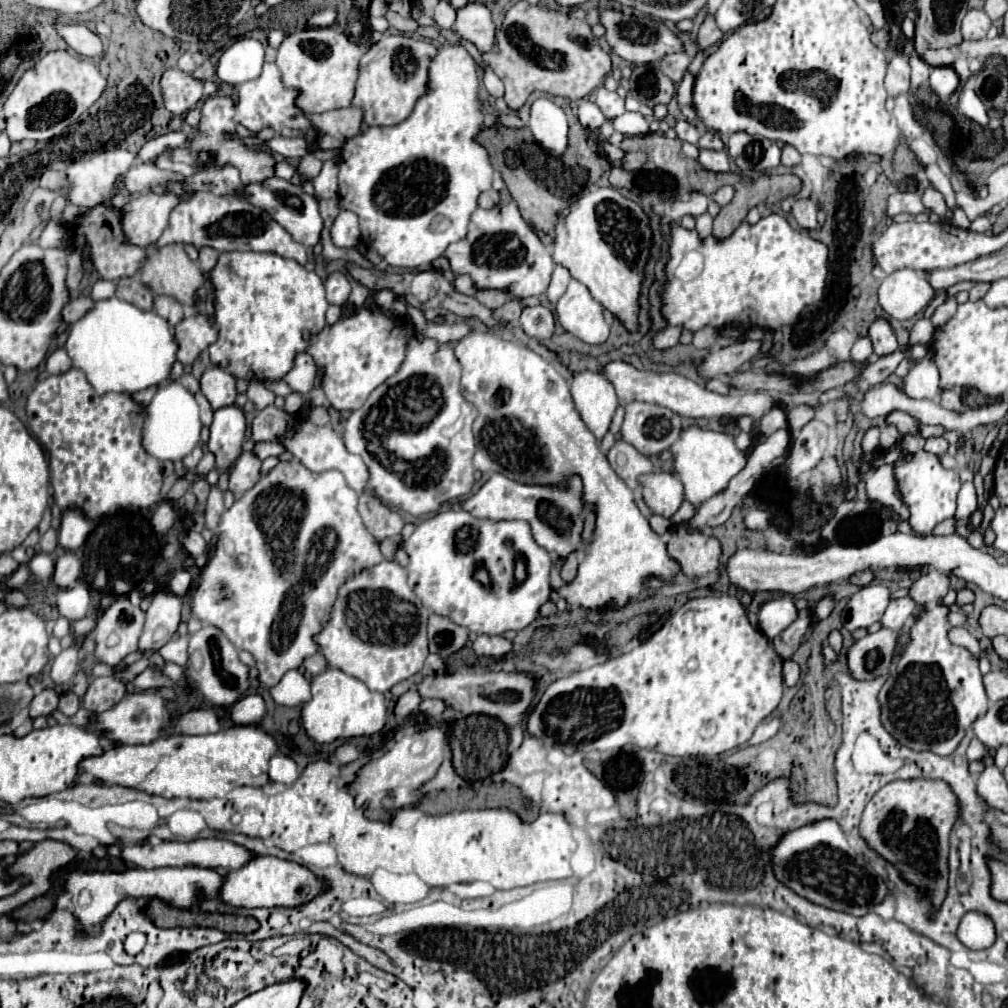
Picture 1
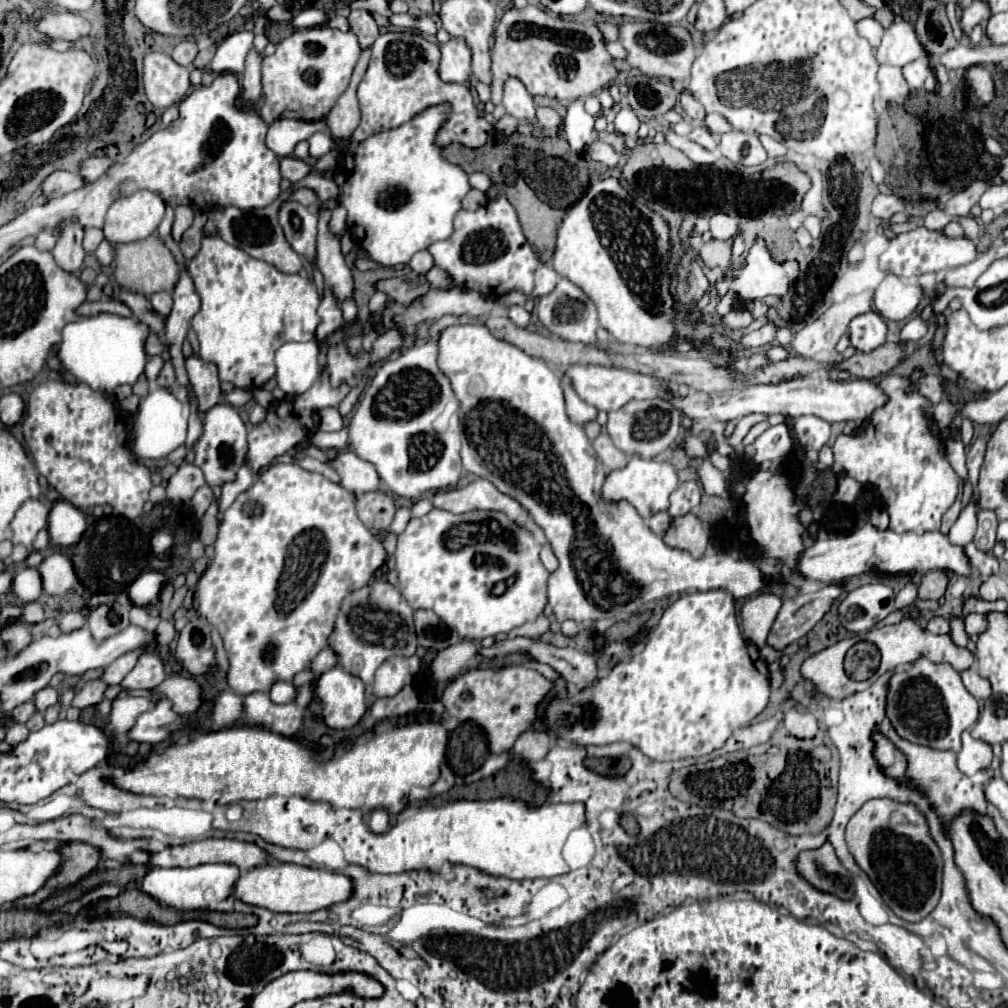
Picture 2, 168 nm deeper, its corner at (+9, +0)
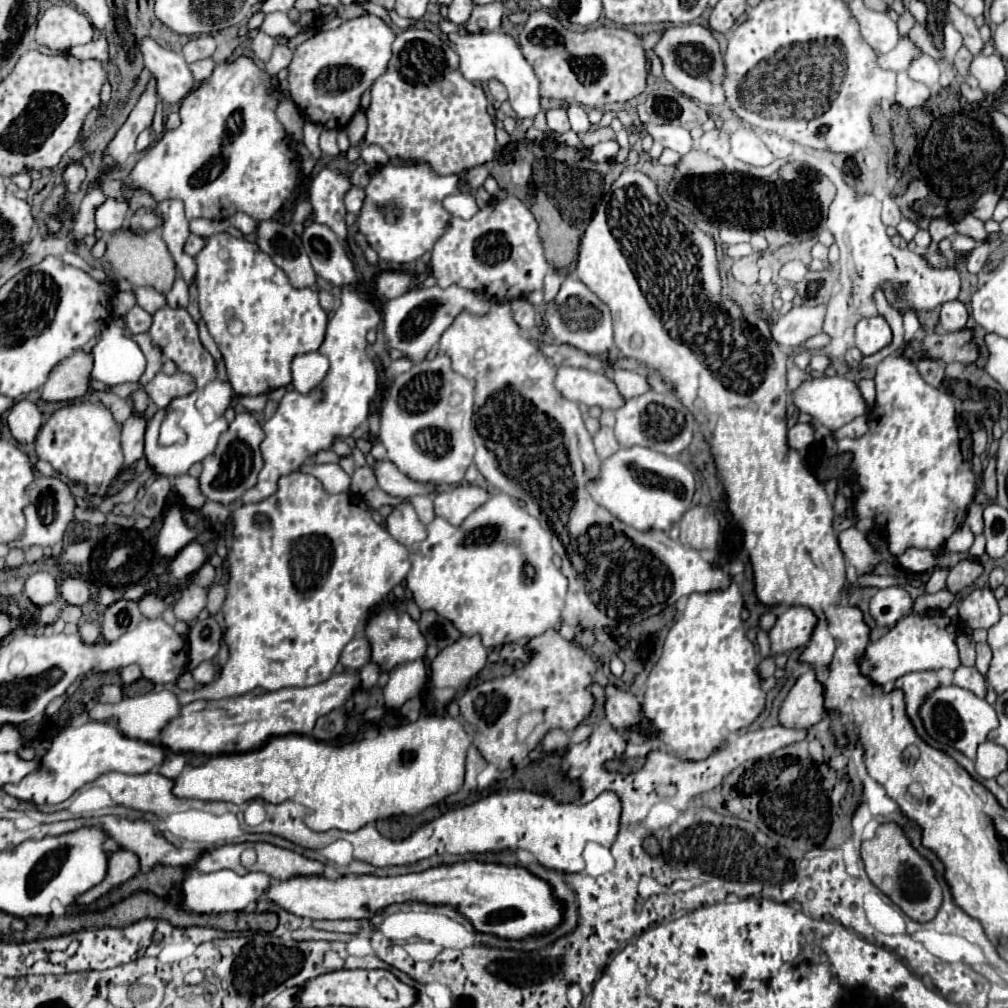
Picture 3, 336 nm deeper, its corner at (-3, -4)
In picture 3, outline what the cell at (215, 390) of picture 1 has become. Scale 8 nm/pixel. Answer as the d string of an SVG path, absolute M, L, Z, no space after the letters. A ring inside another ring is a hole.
M162 308L162 310L158 310L154 314L154 324L152 324L148 334L150 334L154 346L158 346L162 350L162 354L166 358L170 358L180 372L194 376L198 388L204 388L210 380L216 378L214 358L202 346L202 342L198 338L198 326L192 320L192 316L186 312L186 308Z

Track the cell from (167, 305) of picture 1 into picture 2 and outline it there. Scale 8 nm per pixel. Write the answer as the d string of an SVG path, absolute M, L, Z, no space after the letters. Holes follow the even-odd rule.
M170 292L152 294L152 296L150 296L150 304L154 306L154 310L156 310L160 316L168 318L168 314L170 314L170 310L172 310L172 294L170 294Z

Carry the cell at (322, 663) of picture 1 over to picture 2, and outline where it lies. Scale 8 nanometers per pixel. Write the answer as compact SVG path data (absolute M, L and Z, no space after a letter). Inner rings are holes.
M324 648L324 650L310 662L310 670L312 670L316 676L320 676L320 674L326 672L326 670L330 670L332 666L336 666L336 656L334 656L334 652L332 652L330 648Z

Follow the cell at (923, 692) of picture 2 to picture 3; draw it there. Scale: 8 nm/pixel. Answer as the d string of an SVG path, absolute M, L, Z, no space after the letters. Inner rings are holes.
M954 684L940 686L938 690L934 690L926 698L926 702L922 704L920 716L922 716L926 732L934 740L938 740L938 742L942 742L946 746L954 746L956 750L966 754L970 760L976 760L976 748L982 742L986 742L988 732L998 728L996 710L984 698L978 698L970 690L964 690L964 688L954 686Z

